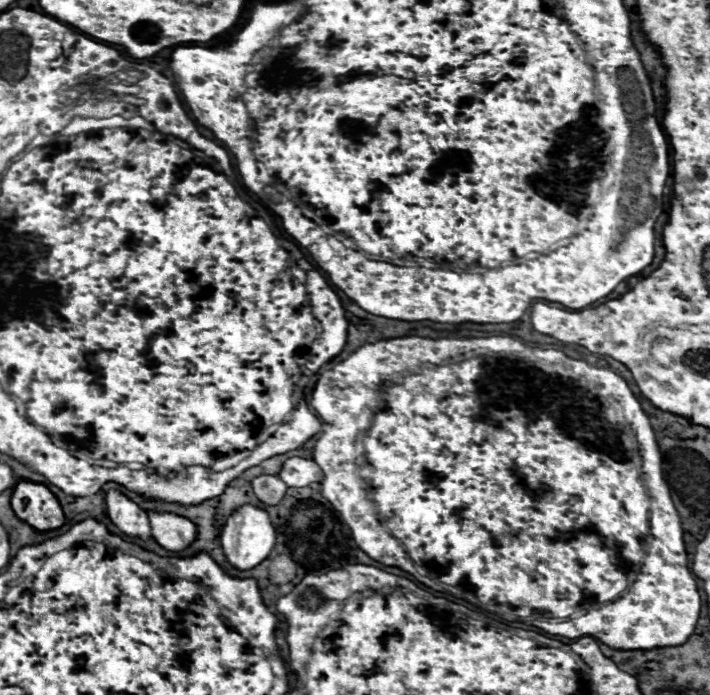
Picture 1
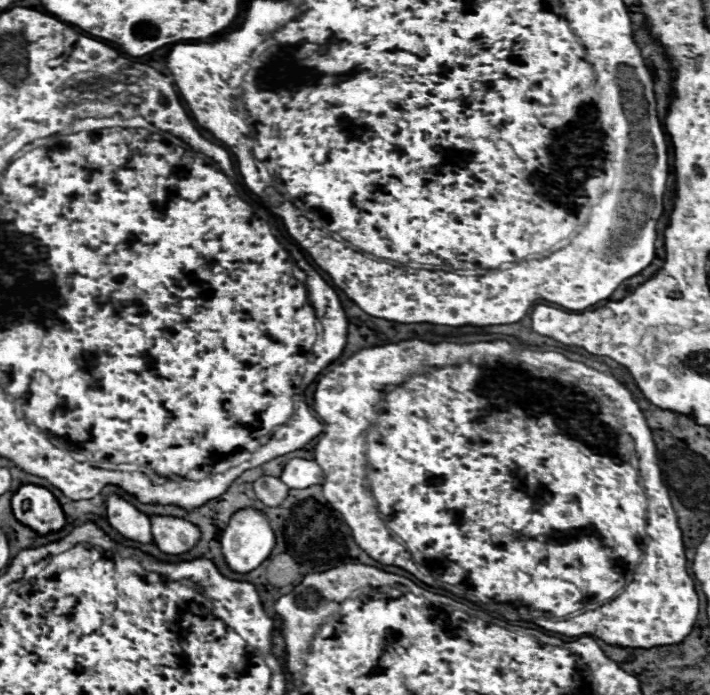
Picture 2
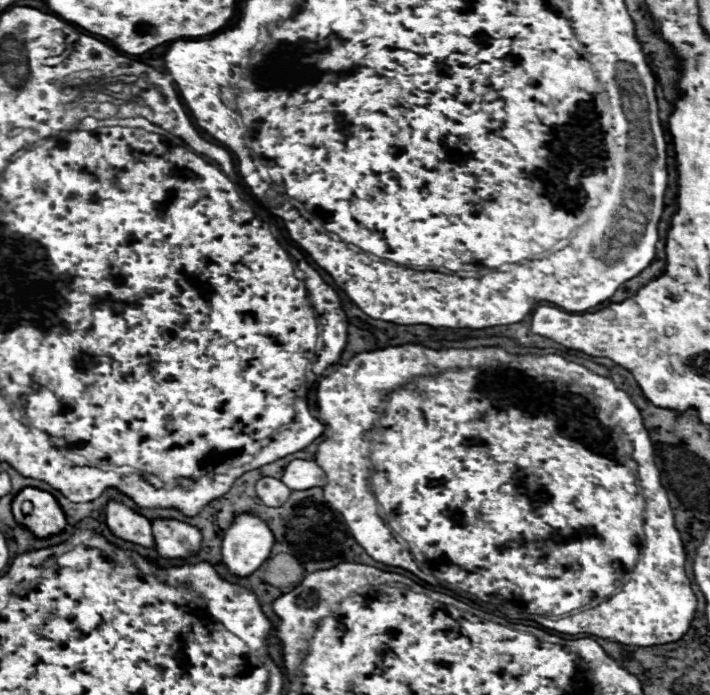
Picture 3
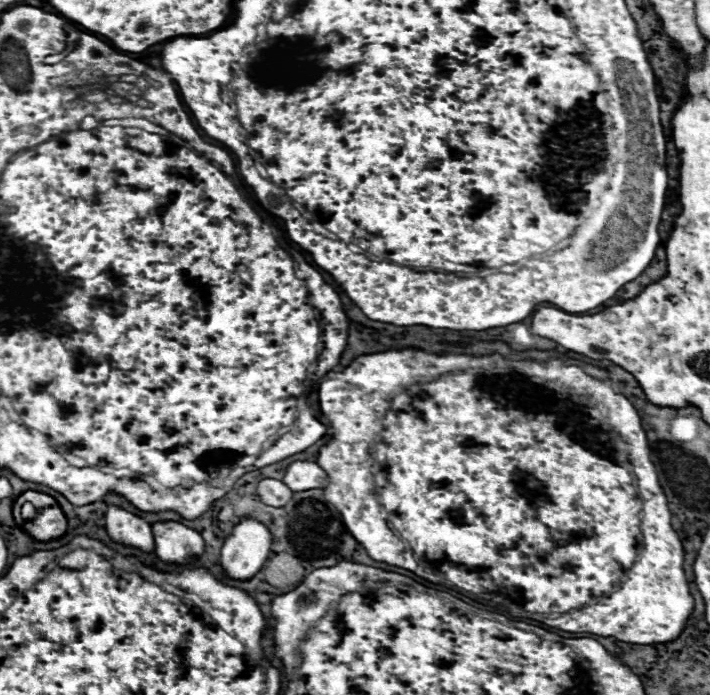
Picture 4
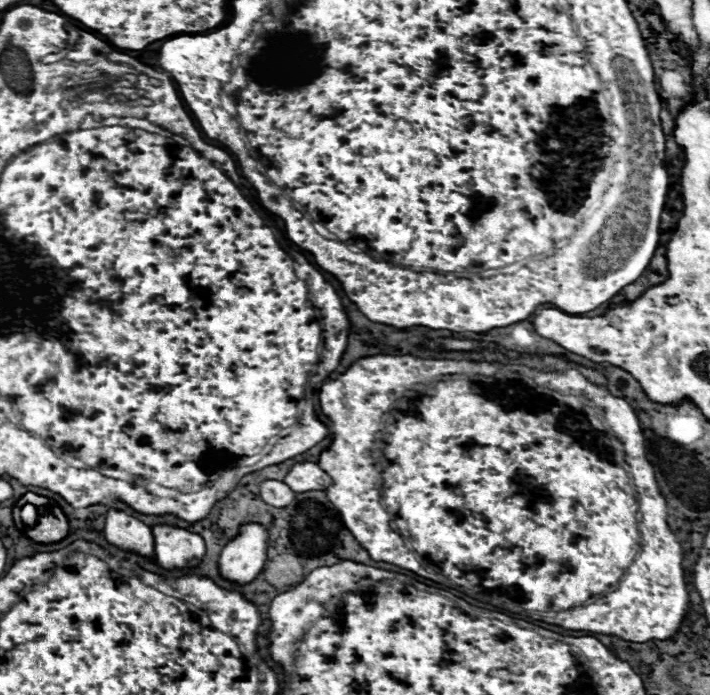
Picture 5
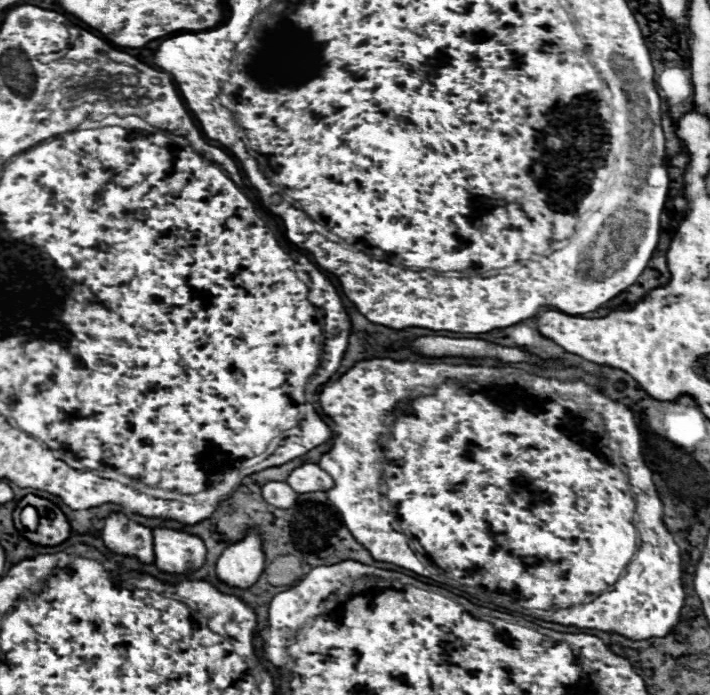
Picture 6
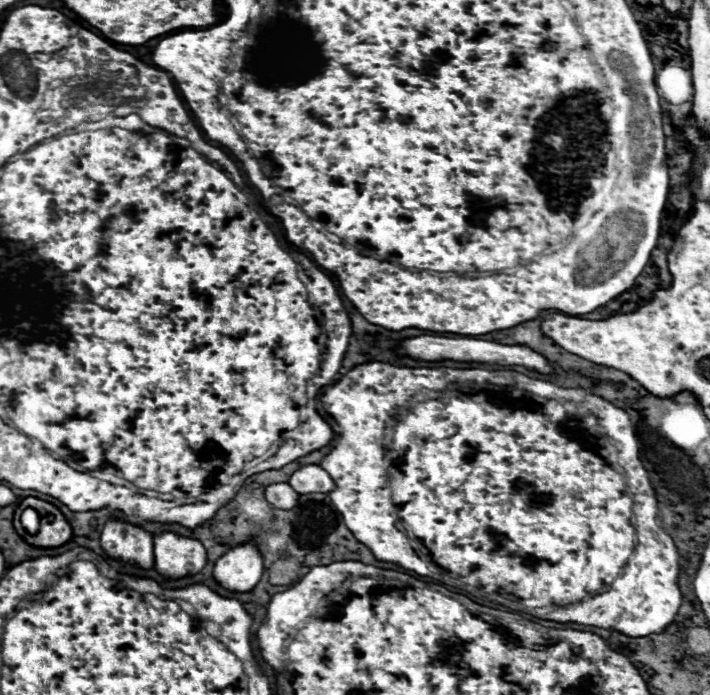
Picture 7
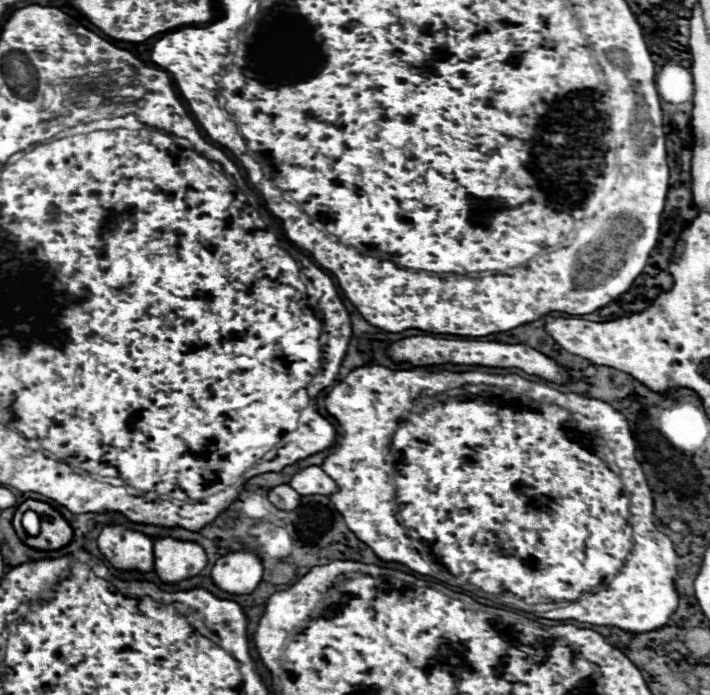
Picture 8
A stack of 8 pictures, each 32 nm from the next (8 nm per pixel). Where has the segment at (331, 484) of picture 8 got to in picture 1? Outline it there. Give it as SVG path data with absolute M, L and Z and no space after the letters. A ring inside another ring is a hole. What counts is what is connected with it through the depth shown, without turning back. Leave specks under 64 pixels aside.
M288 458L282 464L282 470L278 474L286 486L294 486L294 488L304 488L312 482L320 482L324 478L322 470L318 468L318 464L314 460L306 460L306 458Z

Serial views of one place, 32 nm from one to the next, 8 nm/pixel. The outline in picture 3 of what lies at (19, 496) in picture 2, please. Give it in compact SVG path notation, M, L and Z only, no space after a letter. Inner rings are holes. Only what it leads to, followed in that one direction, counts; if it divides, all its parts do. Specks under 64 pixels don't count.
M32 486L22 488L12 498L12 512L14 512L14 518L18 520L18 524L22 524L24 528L30 528L30 532L34 532L38 538L60 534L66 528L66 516L62 512L60 504L46 490L38 490ZM26 500L30 500L34 506L28 516L24 516L20 510L22 502L26 502Z

